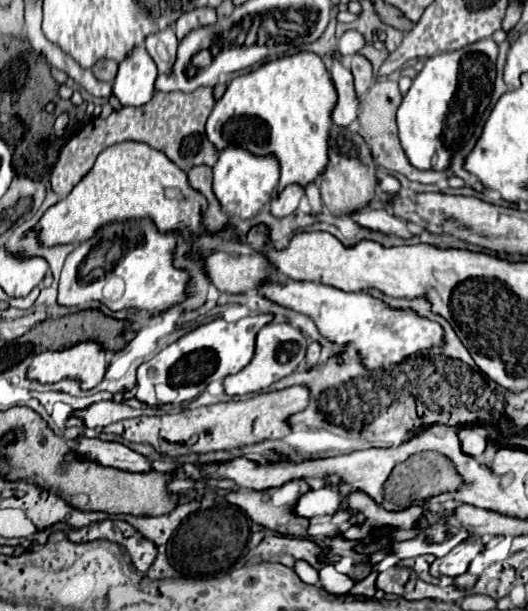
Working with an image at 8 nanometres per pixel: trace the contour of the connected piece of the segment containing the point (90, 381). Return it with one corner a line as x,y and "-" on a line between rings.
79,342
67,350
49,350
35,356
27,376
39,382
59,382
63,378
75,378
83,390
95,388
107,374
109,360
105,348
95,342

